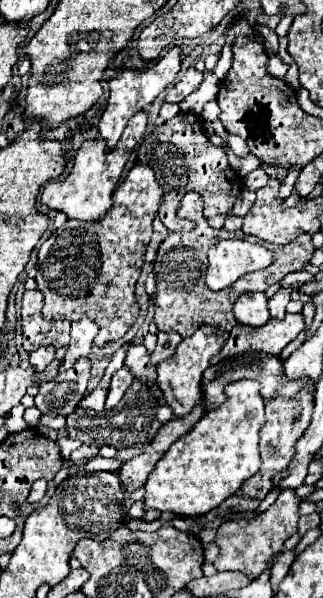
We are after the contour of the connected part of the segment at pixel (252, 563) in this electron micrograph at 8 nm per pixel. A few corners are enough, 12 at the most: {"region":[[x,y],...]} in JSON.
{"region":[[285,489],[261,519],[225,521],[217,571],[259,577],[297,531]]}

